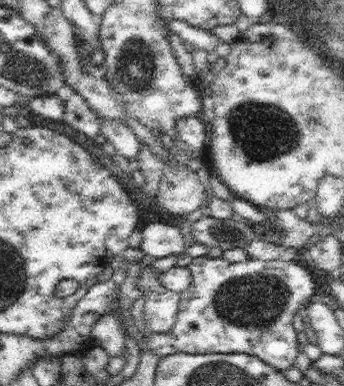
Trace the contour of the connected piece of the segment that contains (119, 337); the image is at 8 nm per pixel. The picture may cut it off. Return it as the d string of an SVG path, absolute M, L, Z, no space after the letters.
M112 314L100 316L100 320L94 324L92 330L92 339L111 357L126 354L126 337L128 336L122 322Z

